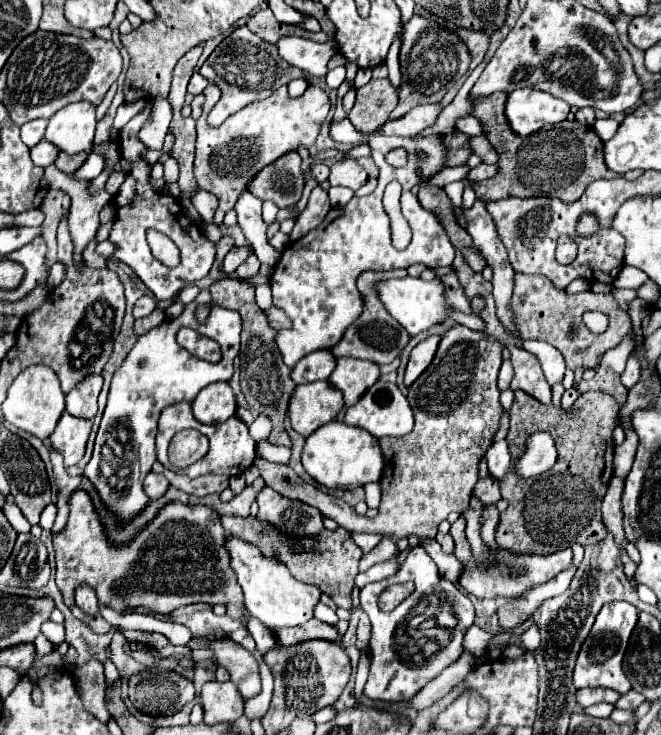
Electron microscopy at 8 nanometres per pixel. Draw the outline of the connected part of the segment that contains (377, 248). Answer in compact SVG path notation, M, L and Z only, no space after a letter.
M377 185L371 195L354 196L345 207L333 209L319 227L291 243L273 267L269 281L273 289L273 305L283 309L291 319L291 327L277 333L277 347L289 367L295 367L299 359L317 349L335 347L347 327L357 321L365 303L355 287L355 279L363 269L391 271L399 267L407 269L415 263L427 267L453 263L455 247L451 245L439 215L427 211L419 199L411 195L411 189L403 189L401 213L411 227L413 239L403 251L393 247L391 219L383 207L383 191L385 187Z

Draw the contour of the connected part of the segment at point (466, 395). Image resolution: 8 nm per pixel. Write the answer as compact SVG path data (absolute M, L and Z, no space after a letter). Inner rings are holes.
M463 325L451 327L437 349L437 355L433 357L431 365L419 375L419 379L409 387L409 403L415 413L415 427L409 435L401 437L381 437L381 451L385 457L385 471L381 477L381 505L379 513L373 519L365 515L355 515L352 506L345 503L343 499L337 499L329 493L319 491L315 485L305 483L289 465L277 465L269 463L261 457L255 459L255 467L259 469L261 477L265 483L281 493L287 499L299 499L307 505L317 507L325 517L331 517L337 521L343 529L347 531L357 531L357 533L379 533L379 535L395 535L395 537L407 537L407 535L417 535L419 539L423 537L435 537L437 535L437 525L447 519L451 511L465 513L469 509L469 497L471 491L477 483L477 463L481 455L487 451L491 445L491 439L499 427L499 417L501 417L501 403L499 403L499 389L497 389L497 371L501 367L501 343L495 337L489 337L483 331L471 331Z

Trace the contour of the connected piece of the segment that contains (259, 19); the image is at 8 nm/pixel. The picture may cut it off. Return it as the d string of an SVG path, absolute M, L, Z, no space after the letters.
M259 9L253 17L249 17L247 21L249 31L253 31L255 35L259 35L261 39L265 39L267 43L277 43L277 39L285 37L285 35L297 35L297 37L305 37L305 39L313 39L313 41L327 41L327 35L321 33L309 33L307 29L299 27L299 25L285 25L285 23L277 23L277 19L273 17L273 13L267 9Z

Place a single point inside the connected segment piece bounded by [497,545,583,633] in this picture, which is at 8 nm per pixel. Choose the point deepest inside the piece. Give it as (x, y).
(510, 615)

